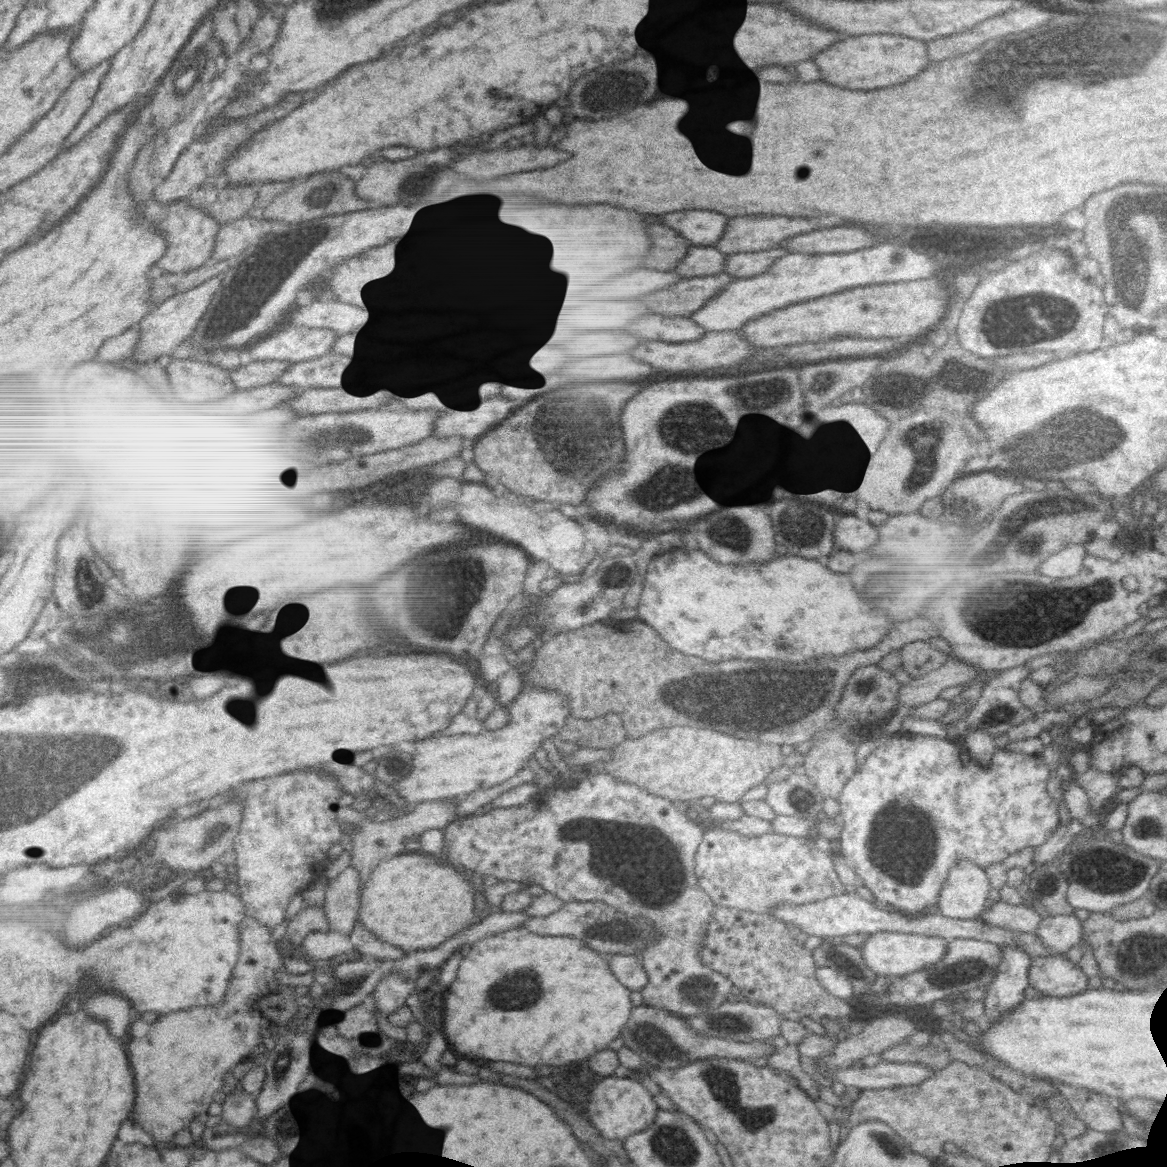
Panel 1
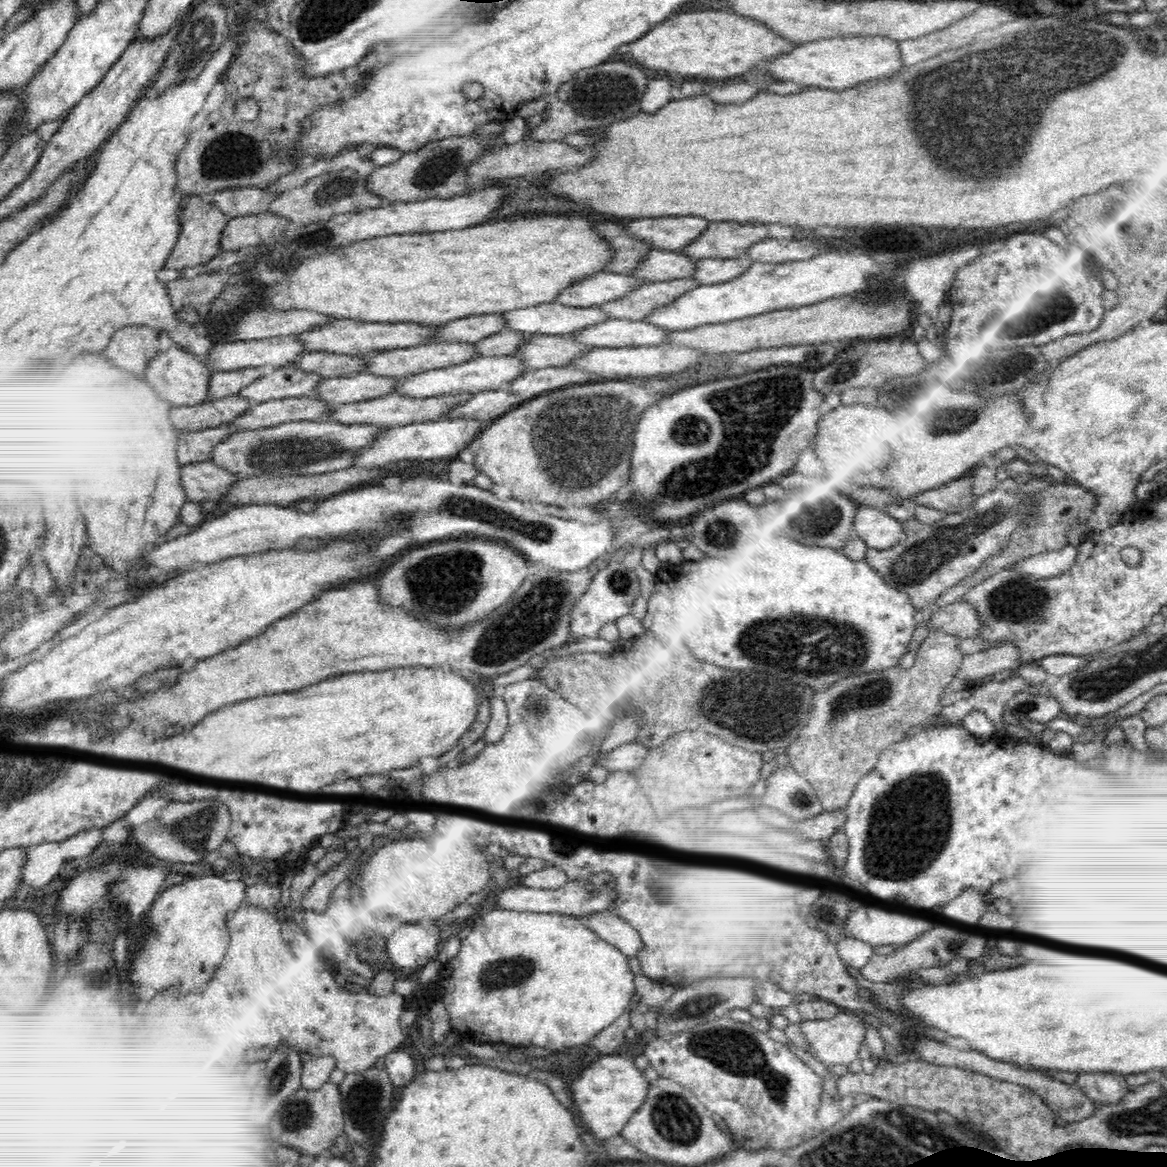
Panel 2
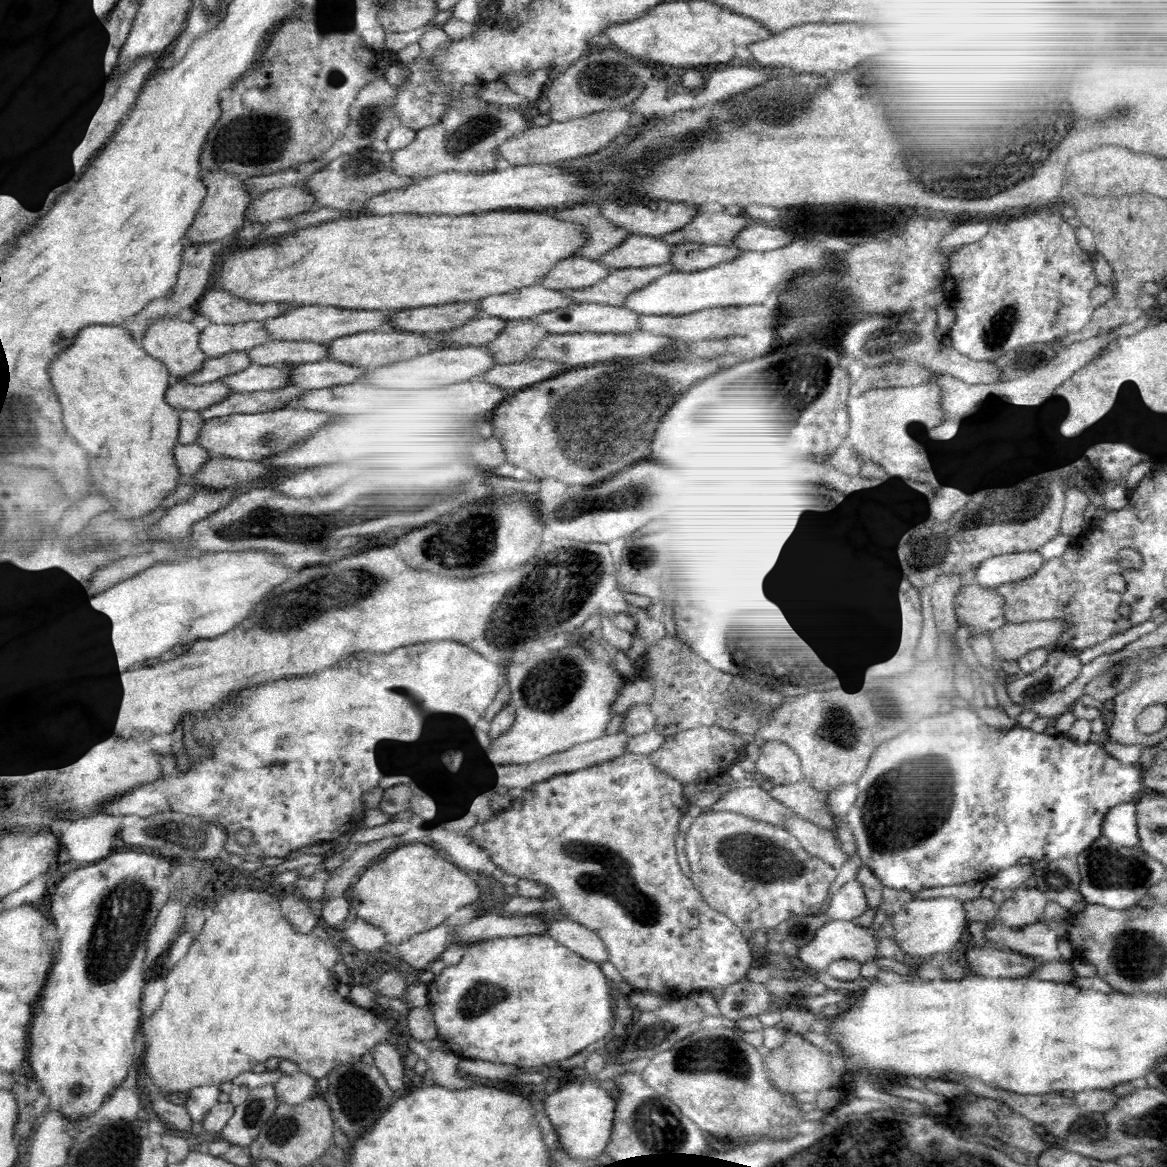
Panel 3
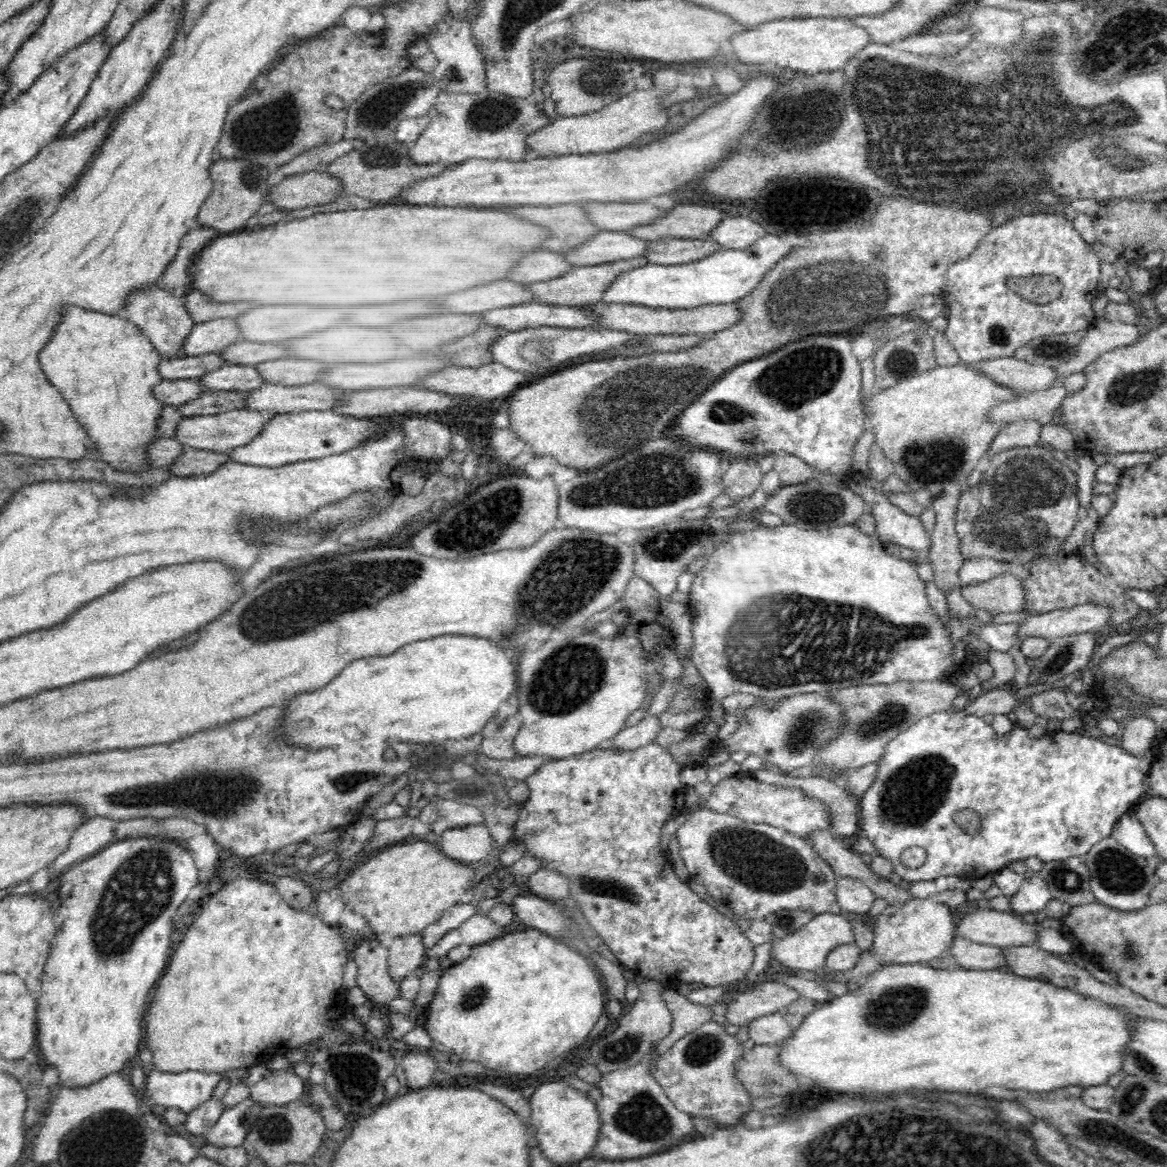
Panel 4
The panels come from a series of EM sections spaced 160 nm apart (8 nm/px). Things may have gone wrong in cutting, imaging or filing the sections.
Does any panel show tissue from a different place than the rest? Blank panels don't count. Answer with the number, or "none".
none

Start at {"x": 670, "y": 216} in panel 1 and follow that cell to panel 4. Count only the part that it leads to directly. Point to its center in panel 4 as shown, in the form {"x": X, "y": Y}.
{"x": 610, "y": 217}

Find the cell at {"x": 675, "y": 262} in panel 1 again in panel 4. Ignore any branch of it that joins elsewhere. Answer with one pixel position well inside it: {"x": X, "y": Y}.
{"x": 570, "y": 226}

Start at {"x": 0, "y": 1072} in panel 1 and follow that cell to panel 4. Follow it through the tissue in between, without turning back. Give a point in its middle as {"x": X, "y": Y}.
{"x": 10, "y": 1010}

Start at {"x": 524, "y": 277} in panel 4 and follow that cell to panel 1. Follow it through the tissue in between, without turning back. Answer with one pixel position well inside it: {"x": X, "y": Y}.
{"x": 642, "y": 282}

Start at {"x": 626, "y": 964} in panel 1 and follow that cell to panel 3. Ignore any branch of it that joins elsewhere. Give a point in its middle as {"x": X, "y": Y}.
{"x": 569, "y": 933}

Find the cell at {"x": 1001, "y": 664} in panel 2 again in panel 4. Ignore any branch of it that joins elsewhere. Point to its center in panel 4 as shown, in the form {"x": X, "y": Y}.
{"x": 1087, "y": 618}

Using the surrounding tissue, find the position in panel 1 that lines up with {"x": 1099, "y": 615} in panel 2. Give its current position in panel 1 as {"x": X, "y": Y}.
{"x": 1094, "y": 615}

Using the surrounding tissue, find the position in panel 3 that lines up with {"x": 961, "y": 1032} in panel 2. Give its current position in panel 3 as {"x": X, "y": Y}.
{"x": 951, "y": 1053}

